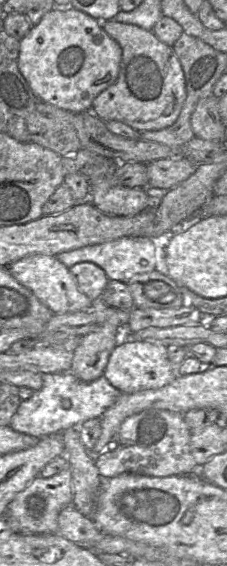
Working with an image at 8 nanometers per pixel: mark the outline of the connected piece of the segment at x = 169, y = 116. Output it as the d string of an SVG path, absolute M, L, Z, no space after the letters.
M115 20L100 23L105 32L121 46L122 58L116 81L95 97L91 112L103 121L120 121L139 132L171 126L186 99L184 72L172 47L161 42L152 31L137 25Z

